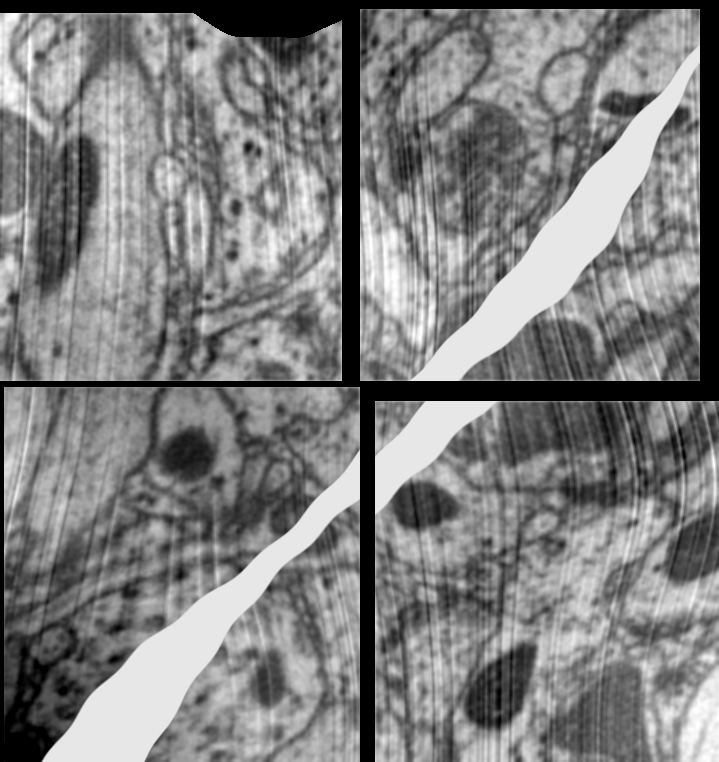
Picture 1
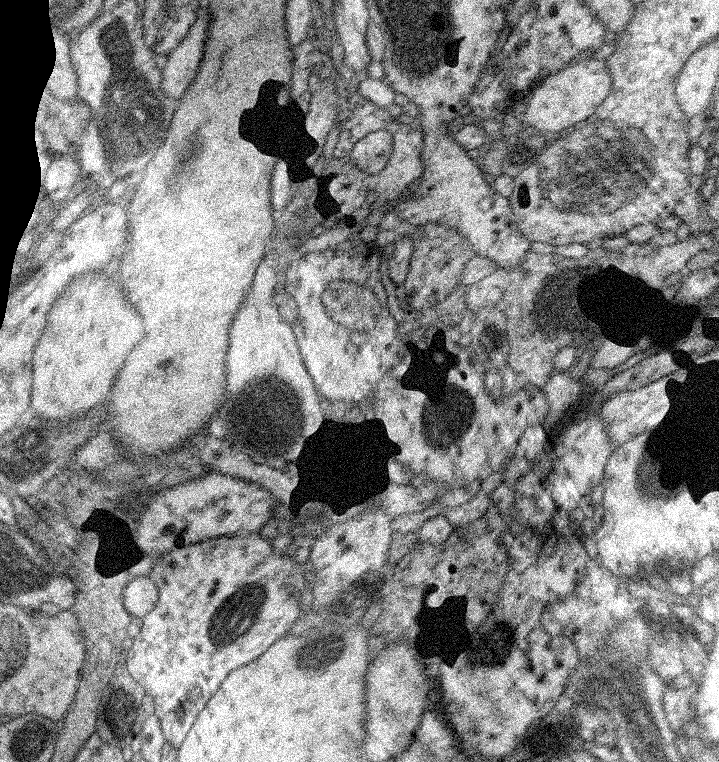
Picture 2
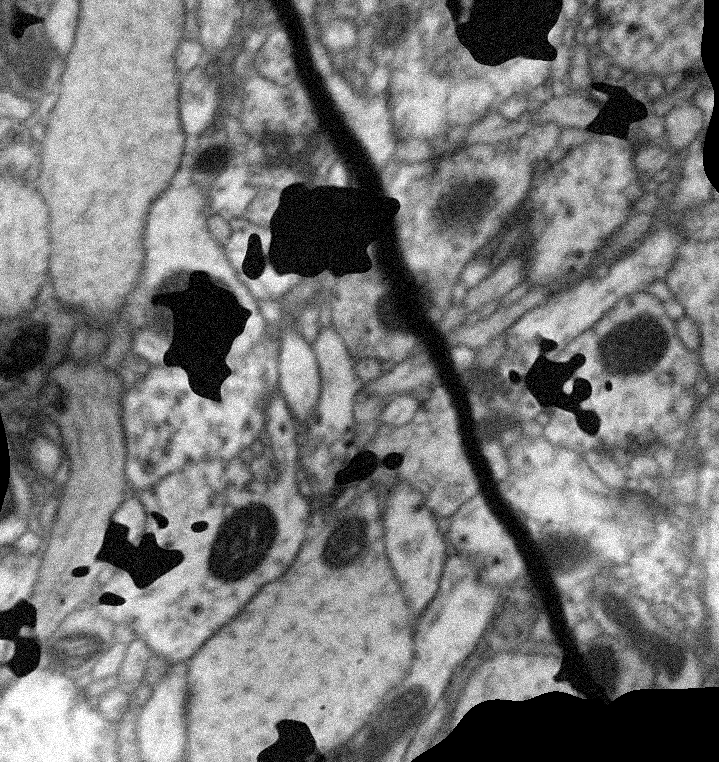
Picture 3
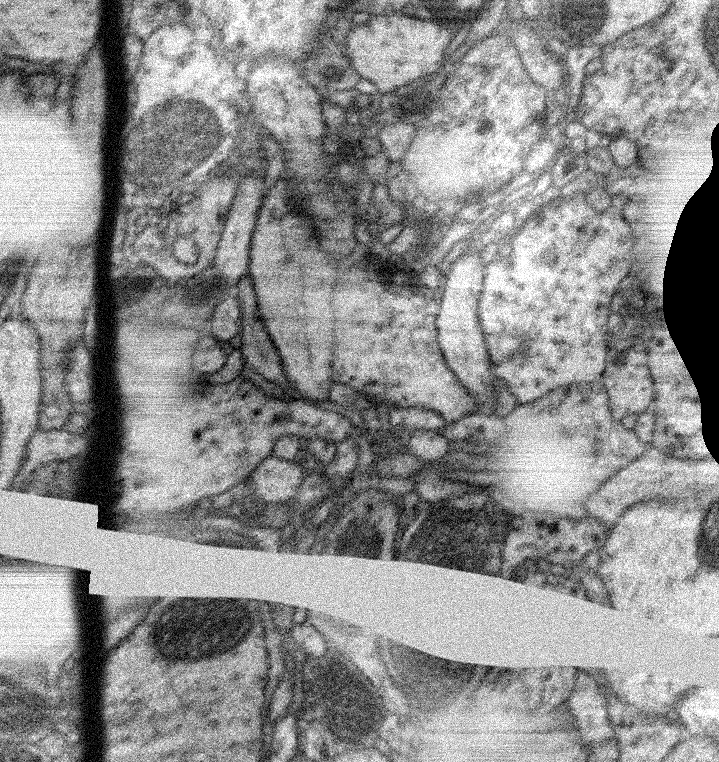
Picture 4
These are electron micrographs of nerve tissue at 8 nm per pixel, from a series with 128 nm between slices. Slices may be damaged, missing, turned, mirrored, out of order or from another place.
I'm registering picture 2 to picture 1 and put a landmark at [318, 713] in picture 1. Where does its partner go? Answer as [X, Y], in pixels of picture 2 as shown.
[269, 652]

